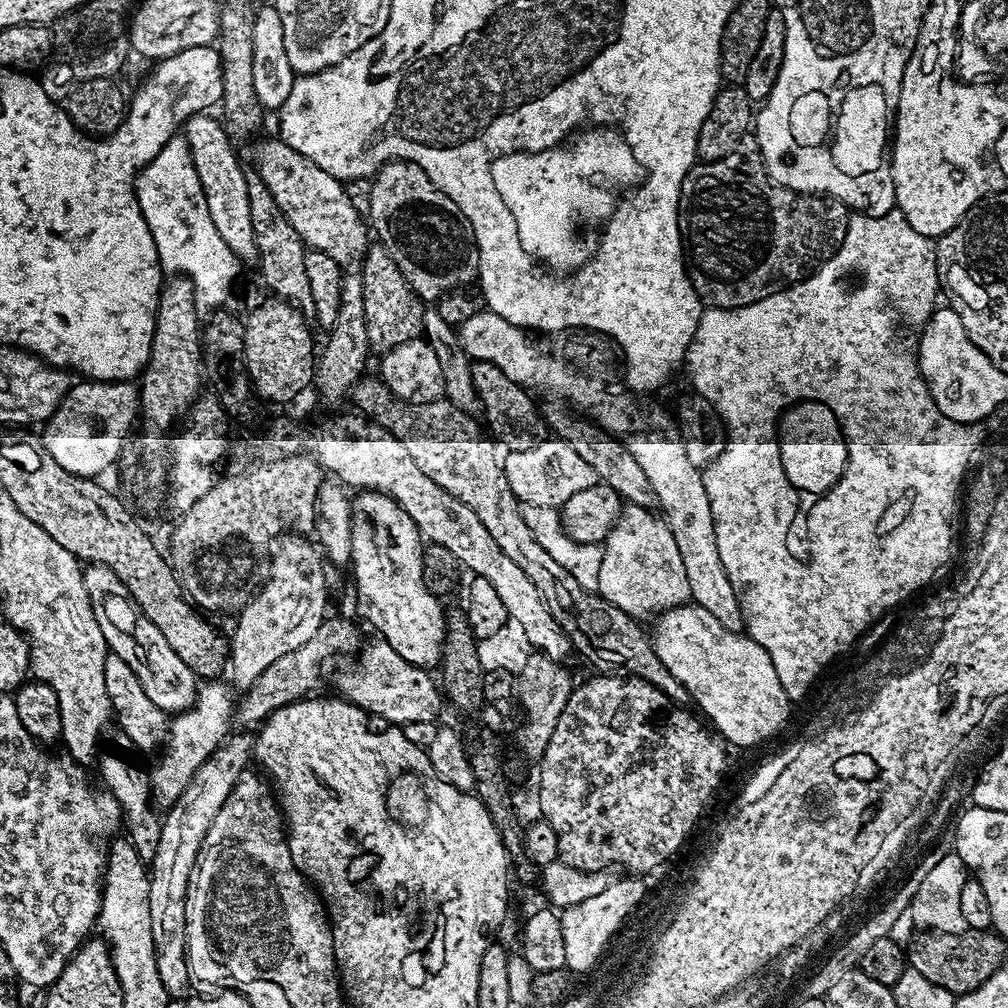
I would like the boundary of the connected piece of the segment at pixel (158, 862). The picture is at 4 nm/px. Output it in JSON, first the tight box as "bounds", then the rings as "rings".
{"bounds":[150,776,222,992],"rings":[[[197,776],[180,795],[176,803],[163,815],[155,858],[150,861],[150,922],[154,937],[155,958],[162,984],[169,992],[186,990],[192,986],[188,966],[188,893],[199,863],[200,850],[206,834],[214,824],[222,800],[222,776]]]}

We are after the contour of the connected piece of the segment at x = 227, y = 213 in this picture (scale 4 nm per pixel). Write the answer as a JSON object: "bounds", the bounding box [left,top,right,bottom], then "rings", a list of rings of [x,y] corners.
{"bounds":[182,114,257,261],"rings":[[[212,114],[192,116],[183,125],[182,138],[188,143],[188,149],[192,151],[192,161],[198,170],[198,182],[202,182],[202,190],[206,194],[206,210],[210,210],[210,219],[214,221],[222,242],[230,246],[237,260],[255,261],[257,259],[256,239],[254,226],[250,222],[248,176],[240,165],[235,150],[232,149],[233,137],[229,129],[219,119],[217,120],[212,117]]]}

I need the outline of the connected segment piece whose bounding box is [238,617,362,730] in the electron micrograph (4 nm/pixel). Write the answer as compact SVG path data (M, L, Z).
M326 618L318 628L317 634L304 643L296 652L284 655L262 672L252 687L247 689L244 698L238 704L238 720L244 725L241 727L257 729L268 719L274 709L292 704L298 699L311 695L322 680L322 672L327 660L334 656L355 655L362 644L359 630L348 620L340 618Z

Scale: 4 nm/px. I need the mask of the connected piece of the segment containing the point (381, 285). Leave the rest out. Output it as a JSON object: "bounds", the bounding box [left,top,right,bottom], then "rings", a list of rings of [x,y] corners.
{"bounds":[362,242,425,354],"rings":[[[379,242],[373,243],[365,252],[362,261],[364,276],[366,331],[369,346],[373,353],[383,354],[417,339],[423,333],[425,301],[416,295],[406,278],[398,270],[398,262]]]}

